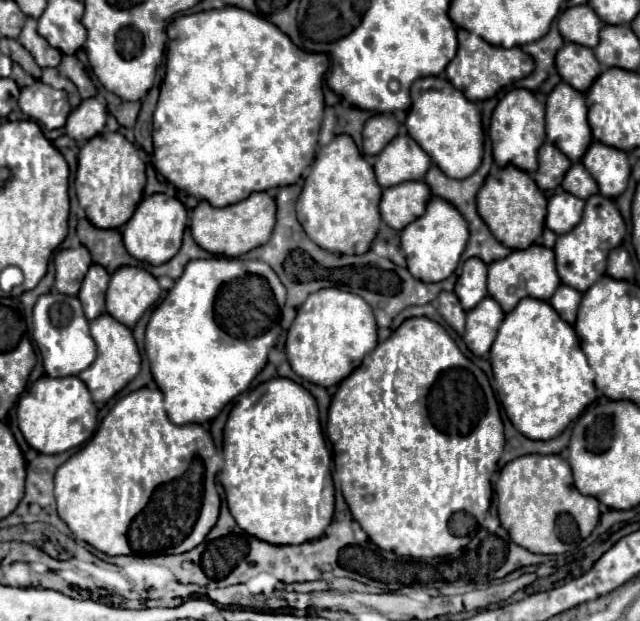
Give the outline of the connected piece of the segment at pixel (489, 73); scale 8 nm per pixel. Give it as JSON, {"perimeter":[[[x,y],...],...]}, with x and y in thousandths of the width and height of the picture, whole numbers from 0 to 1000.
{"perimeter":[[[716,47],[716,85],[700,101],[697,124],[734,163],[756,163],[772,156],[781,143],[800,137],[803,130],[825,124],[831,114],[834,114],[834,95],[825,85],[819,85],[813,76],[800,76],[800,79],[772,76],[756,63],[744,60],[741,53],[728,47]]]}

